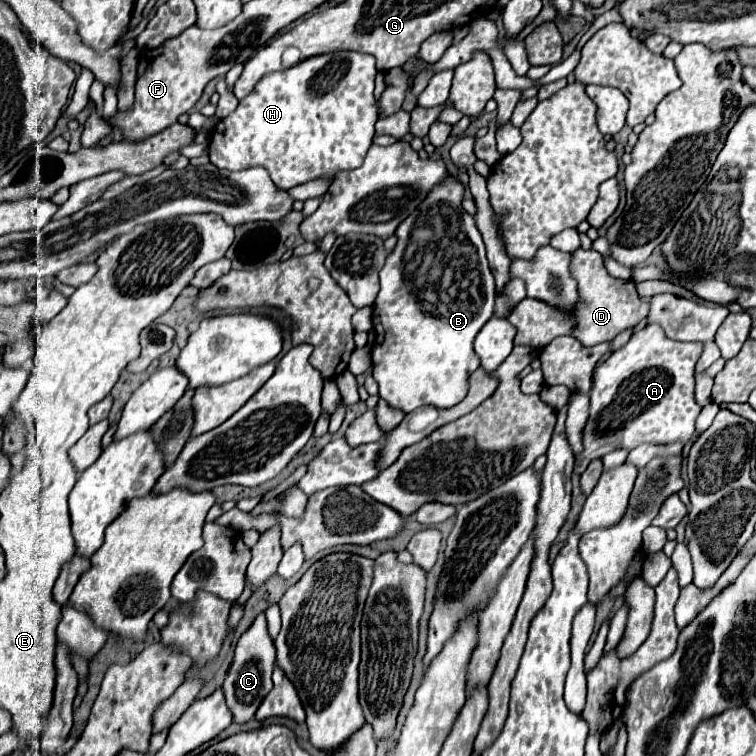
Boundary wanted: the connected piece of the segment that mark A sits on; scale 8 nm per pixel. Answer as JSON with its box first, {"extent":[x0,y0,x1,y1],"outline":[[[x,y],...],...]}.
{"extent":[575,323,703,473],"outline":[[[647,323],[643,329],[635,331],[631,339],[597,369],[595,385],[591,391],[591,409],[589,421],[583,431],[585,451],[575,459],[575,473],[583,473],[585,467],[613,449],[625,447],[635,449],[641,443],[671,443],[681,439],[687,443],[695,433],[695,419],[701,413],[701,407],[695,403],[695,363],[703,351],[701,343],[679,343],[669,339],[663,333],[663,327],[657,323]]]}

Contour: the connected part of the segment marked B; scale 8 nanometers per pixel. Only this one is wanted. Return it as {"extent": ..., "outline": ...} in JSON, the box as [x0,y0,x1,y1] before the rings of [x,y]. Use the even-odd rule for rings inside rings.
{"extent":[371,175,495,413],"outline":[[[449,175],[443,181],[443,185],[433,187],[431,193],[425,197],[423,205],[419,205],[419,209],[397,227],[395,231],[397,245],[393,253],[387,257],[385,267],[379,273],[381,291],[373,305],[373,327],[377,333],[371,349],[373,379],[379,385],[379,397],[385,399],[389,407],[399,409],[403,413],[411,413],[421,405],[449,409],[465,399],[469,389],[469,377],[479,367],[479,359],[473,351],[473,339],[479,333],[479,329],[485,325],[485,321],[493,317],[495,311],[495,279],[491,277],[487,265],[485,245],[475,227],[475,219],[461,209],[461,197],[463,197],[463,185],[453,175]],[[459,231],[461,231],[461,243],[455,243]]]}

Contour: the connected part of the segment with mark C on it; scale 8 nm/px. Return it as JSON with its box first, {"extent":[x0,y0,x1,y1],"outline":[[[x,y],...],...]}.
{"extent":[223,613,275,723],"outline":[[[261,613],[253,621],[253,625],[241,635],[241,639],[235,647],[233,663],[227,671],[225,681],[223,681],[223,693],[227,697],[227,707],[231,709],[231,715],[233,715],[235,723],[247,723],[249,719],[255,717],[255,711],[261,705],[263,697],[271,691],[273,665],[275,665],[275,647],[273,647],[269,635],[267,635],[265,615]]]}

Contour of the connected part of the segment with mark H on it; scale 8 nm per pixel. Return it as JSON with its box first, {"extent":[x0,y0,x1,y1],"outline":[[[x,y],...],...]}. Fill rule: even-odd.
{"extent":[209,51,379,191],"outline":[[[341,51],[317,55],[291,69],[261,77],[255,89],[239,101],[237,109],[215,125],[209,141],[209,161],[219,169],[229,171],[261,165],[269,171],[273,183],[285,191],[313,179],[335,181],[339,171],[359,167],[371,147],[375,123],[379,119],[373,97],[375,75],[377,69],[373,55]]]}

